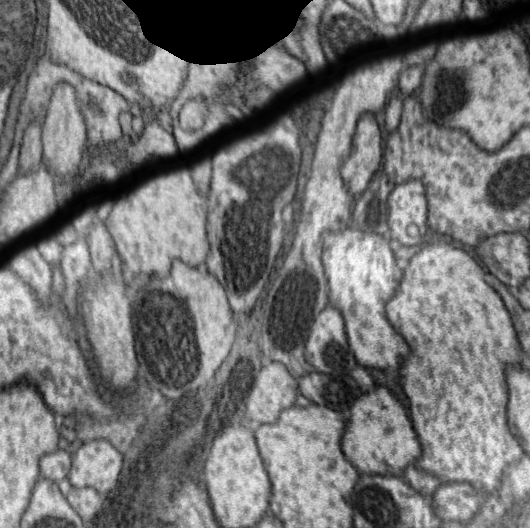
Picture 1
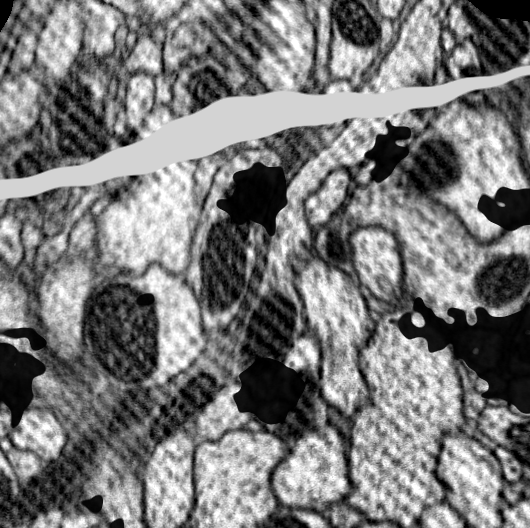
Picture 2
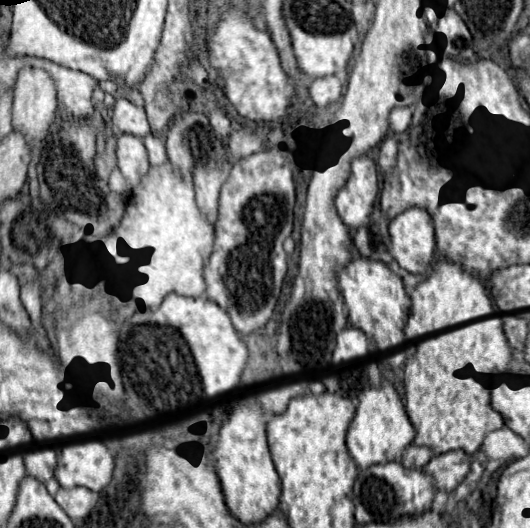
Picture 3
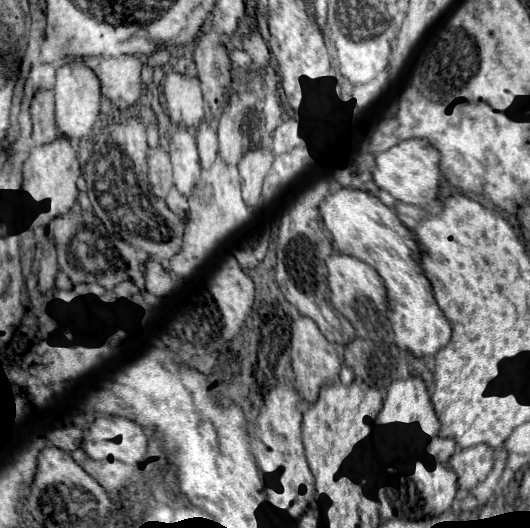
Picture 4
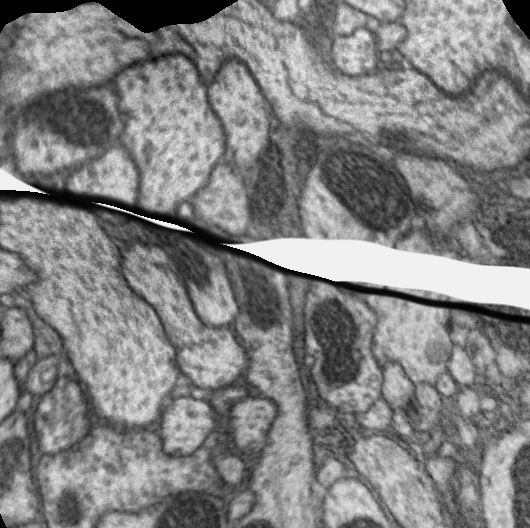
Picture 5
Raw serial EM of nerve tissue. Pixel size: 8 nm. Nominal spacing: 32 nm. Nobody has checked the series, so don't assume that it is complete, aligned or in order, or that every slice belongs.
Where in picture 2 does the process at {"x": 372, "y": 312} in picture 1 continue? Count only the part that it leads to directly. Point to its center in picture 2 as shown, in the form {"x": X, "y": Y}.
{"x": 337, "y": 313}

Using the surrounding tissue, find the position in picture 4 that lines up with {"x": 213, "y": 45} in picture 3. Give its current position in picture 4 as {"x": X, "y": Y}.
{"x": 276, "y": 30}

